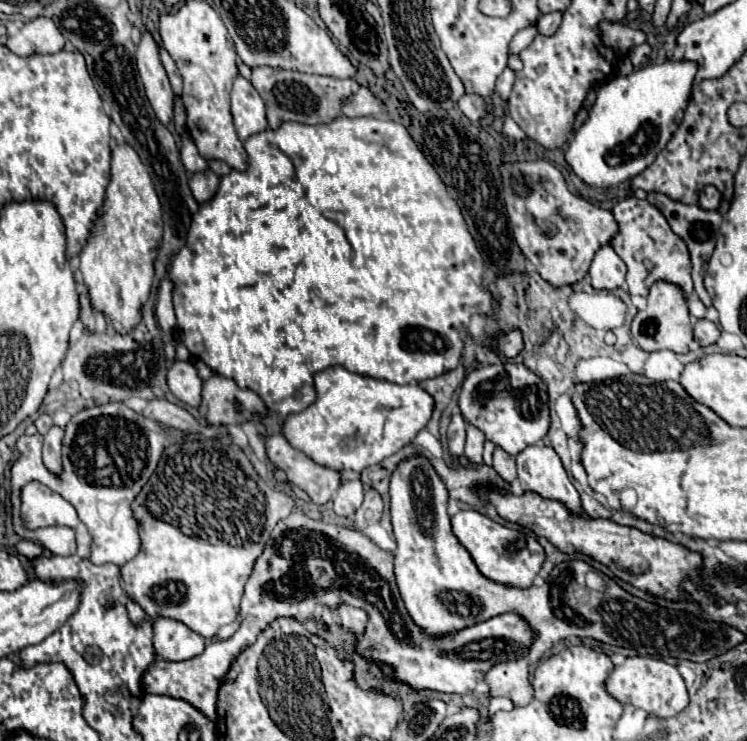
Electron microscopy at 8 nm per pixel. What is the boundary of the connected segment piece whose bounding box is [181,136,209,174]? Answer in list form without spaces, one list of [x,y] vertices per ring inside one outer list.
[[[185,136],[181,142],[183,142],[183,146],[181,146],[181,160],[183,160],[183,166],[187,168],[187,172],[195,174],[195,172],[209,170],[209,162],[199,156],[197,146],[193,144],[193,140],[189,136]]]

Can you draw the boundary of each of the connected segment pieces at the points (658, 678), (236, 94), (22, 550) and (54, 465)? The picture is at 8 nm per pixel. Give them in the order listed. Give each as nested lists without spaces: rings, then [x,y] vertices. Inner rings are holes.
[[[645,656],[627,658],[625,664],[615,666],[615,670],[609,674],[605,686],[607,686],[607,692],[611,696],[615,696],[619,702],[641,708],[647,714],[657,716],[657,718],[677,716],[689,704],[687,688],[685,688],[685,682],[683,682],[679,670],[671,664],[667,664],[663,660],[655,660],[655,658],[645,658]]]
[[[241,76],[235,78],[231,90],[231,114],[241,142],[267,128],[265,104],[257,94],[257,90],[251,86],[251,82],[247,82]]]
[[[21,540],[17,546],[17,554],[23,556],[23,558],[39,558],[43,554],[43,546],[39,546],[37,542],[31,542],[31,540]]]
[[[53,426],[43,440],[43,462],[45,462],[45,468],[55,476],[61,476],[61,470],[63,470],[61,440],[63,440],[63,430],[59,426]]]

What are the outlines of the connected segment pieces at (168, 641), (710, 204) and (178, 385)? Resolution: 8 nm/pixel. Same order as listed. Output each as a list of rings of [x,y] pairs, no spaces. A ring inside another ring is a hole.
[[[173,618],[153,620],[153,646],[163,660],[189,660],[203,652],[205,640]]]
[[[705,186],[701,190],[701,194],[699,194],[699,206],[703,210],[717,210],[719,202],[721,202],[721,194],[719,194],[719,190],[715,186]]]
[[[175,362],[167,376],[169,390],[185,404],[197,408],[201,404],[201,386],[203,380],[197,374],[197,368],[191,362]]]

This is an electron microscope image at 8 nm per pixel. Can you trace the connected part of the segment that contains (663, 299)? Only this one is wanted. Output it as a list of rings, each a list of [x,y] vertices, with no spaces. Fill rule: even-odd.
[[[659,280],[651,286],[651,292],[647,296],[647,308],[639,310],[637,316],[633,318],[631,332],[635,342],[645,350],[645,352],[655,352],[655,350],[673,350],[677,354],[687,354],[689,352],[689,342],[693,340],[693,326],[687,310],[687,300],[685,294],[679,286]]]

